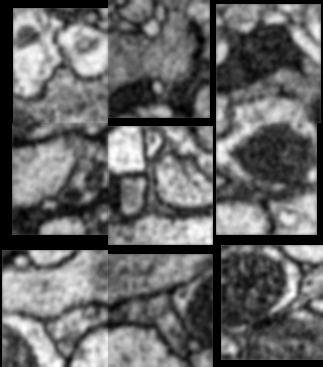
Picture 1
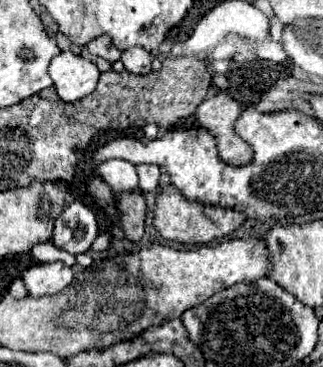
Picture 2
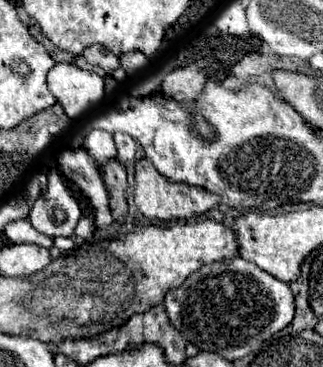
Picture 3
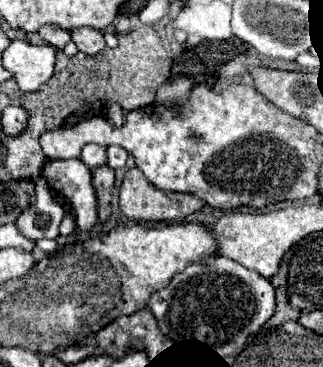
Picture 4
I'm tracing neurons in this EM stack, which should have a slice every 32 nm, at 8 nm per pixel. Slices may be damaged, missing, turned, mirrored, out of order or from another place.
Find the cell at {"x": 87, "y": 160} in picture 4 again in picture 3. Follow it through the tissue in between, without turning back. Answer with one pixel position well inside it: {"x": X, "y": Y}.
{"x": 101, "y": 146}

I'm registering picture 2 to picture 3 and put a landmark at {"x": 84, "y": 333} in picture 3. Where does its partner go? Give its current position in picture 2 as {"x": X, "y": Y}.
{"x": 100, "y": 348}

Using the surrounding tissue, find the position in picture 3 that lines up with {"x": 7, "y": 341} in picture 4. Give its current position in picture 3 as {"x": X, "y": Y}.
{"x": 16, "y": 334}

